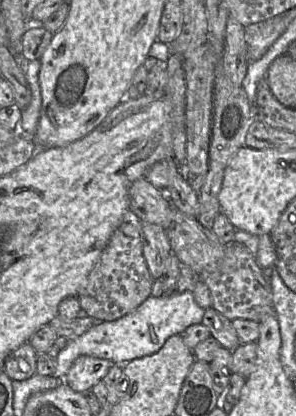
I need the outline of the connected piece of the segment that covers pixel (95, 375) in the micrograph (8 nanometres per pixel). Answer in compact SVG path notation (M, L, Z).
M83 355L78 357L65 376L65 383L76 392L93 388L103 380L115 363L110 360Z

